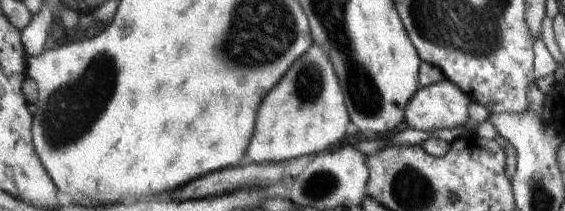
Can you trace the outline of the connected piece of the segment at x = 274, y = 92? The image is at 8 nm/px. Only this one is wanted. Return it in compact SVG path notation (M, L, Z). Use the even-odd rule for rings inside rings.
M317 43L301 55L285 77L262 99L246 154L253 164L276 164L313 156L343 141L350 122L337 74L326 51Z

